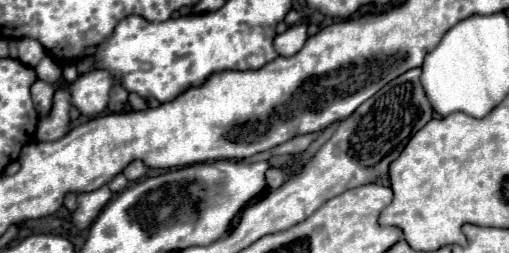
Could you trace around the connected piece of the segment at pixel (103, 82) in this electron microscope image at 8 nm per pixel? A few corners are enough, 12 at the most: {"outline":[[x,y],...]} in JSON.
{"outline":[[92,70],[70,84],[70,104],[94,118],[106,110],[112,76]]}

